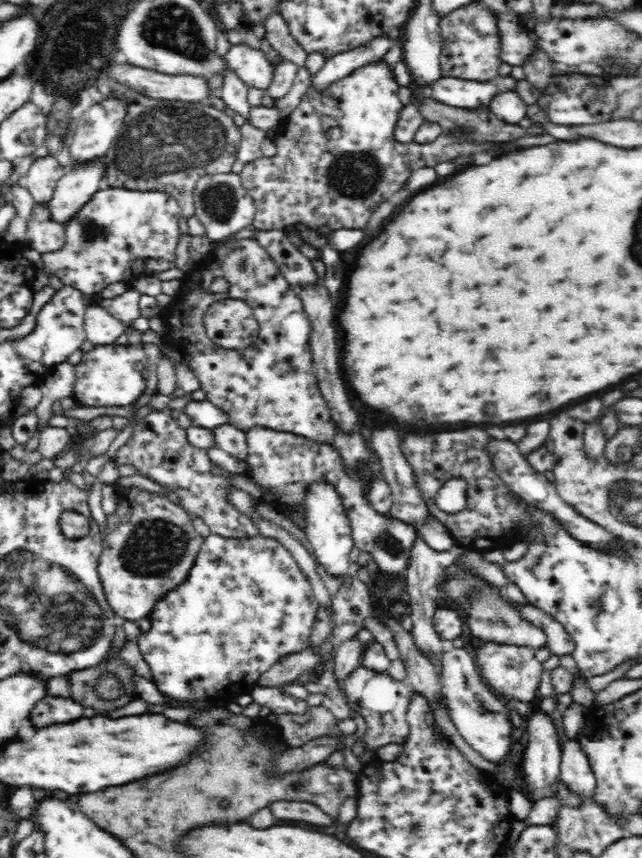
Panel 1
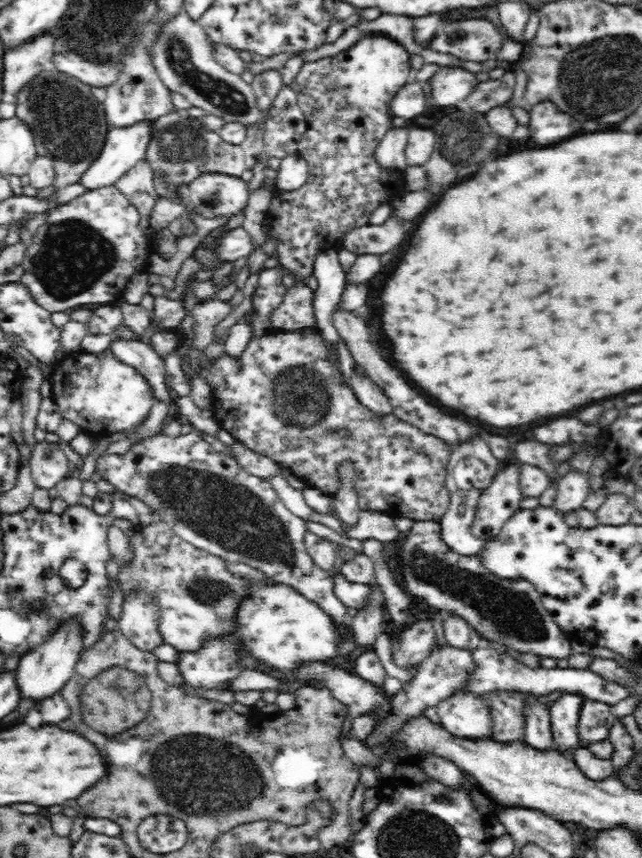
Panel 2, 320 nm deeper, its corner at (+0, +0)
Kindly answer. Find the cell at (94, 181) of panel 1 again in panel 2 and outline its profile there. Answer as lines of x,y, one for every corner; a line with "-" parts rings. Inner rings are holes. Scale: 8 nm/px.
150,121
128,128
109,128
105,134
104,144
94,160
86,167
79,177
78,184
84,186
87,191
94,191
106,186
116,185
116,182
126,175
126,172
136,166
137,162
144,160
146,147
151,137

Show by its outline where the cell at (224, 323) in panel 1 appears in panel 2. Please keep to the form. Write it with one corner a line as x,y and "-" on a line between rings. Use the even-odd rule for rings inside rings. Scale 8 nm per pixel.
314,328
278,331
254,338
238,360
222,352
212,362
204,355
204,351
191,350
191,347
186,358
192,376
202,374
212,388
212,411
220,428
259,454
268,456
278,464
292,467
305,483
312,483
333,493
339,485
336,465
344,460
352,460
356,462
358,471
356,489
360,510
374,509
391,517
414,521
439,521
448,510
450,491
446,486
446,478
449,458
453,452
451,444
392,414
376,416
362,406
353,389
342,381
340,370
335,370
327,361
327,348
321,334

